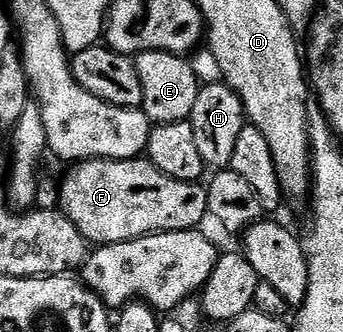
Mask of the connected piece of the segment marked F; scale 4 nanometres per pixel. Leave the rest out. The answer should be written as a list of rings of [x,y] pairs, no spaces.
[[[138,157],[136,159],[86,159],[83,163],[70,166],[69,172],[65,175],[65,180],[61,183],[61,203],[60,210],[65,212],[65,216],[69,218],[75,225],[75,229],[79,229],[79,233],[83,233],[83,237],[89,240],[93,245],[104,245],[106,243],[126,243],[132,239],[138,239],[144,235],[154,233],[164,233],[167,231],[192,231],[202,226],[201,222],[207,219],[209,215],[209,192],[200,182],[184,183],[175,177],[167,177],[167,173],[163,173],[148,158]]]

